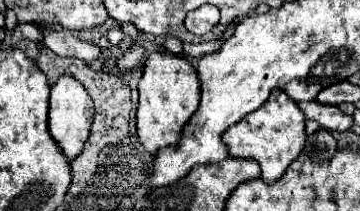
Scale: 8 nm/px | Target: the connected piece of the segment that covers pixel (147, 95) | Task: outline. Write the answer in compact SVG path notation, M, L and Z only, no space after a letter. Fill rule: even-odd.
M166 49L152 51L144 63L138 91L140 91L140 105L138 105L138 113L136 113L138 137L140 137L142 145L154 155L160 147L178 143L184 123L196 111L196 107L200 103L198 73L194 69L194 65L180 55L174 55Z

